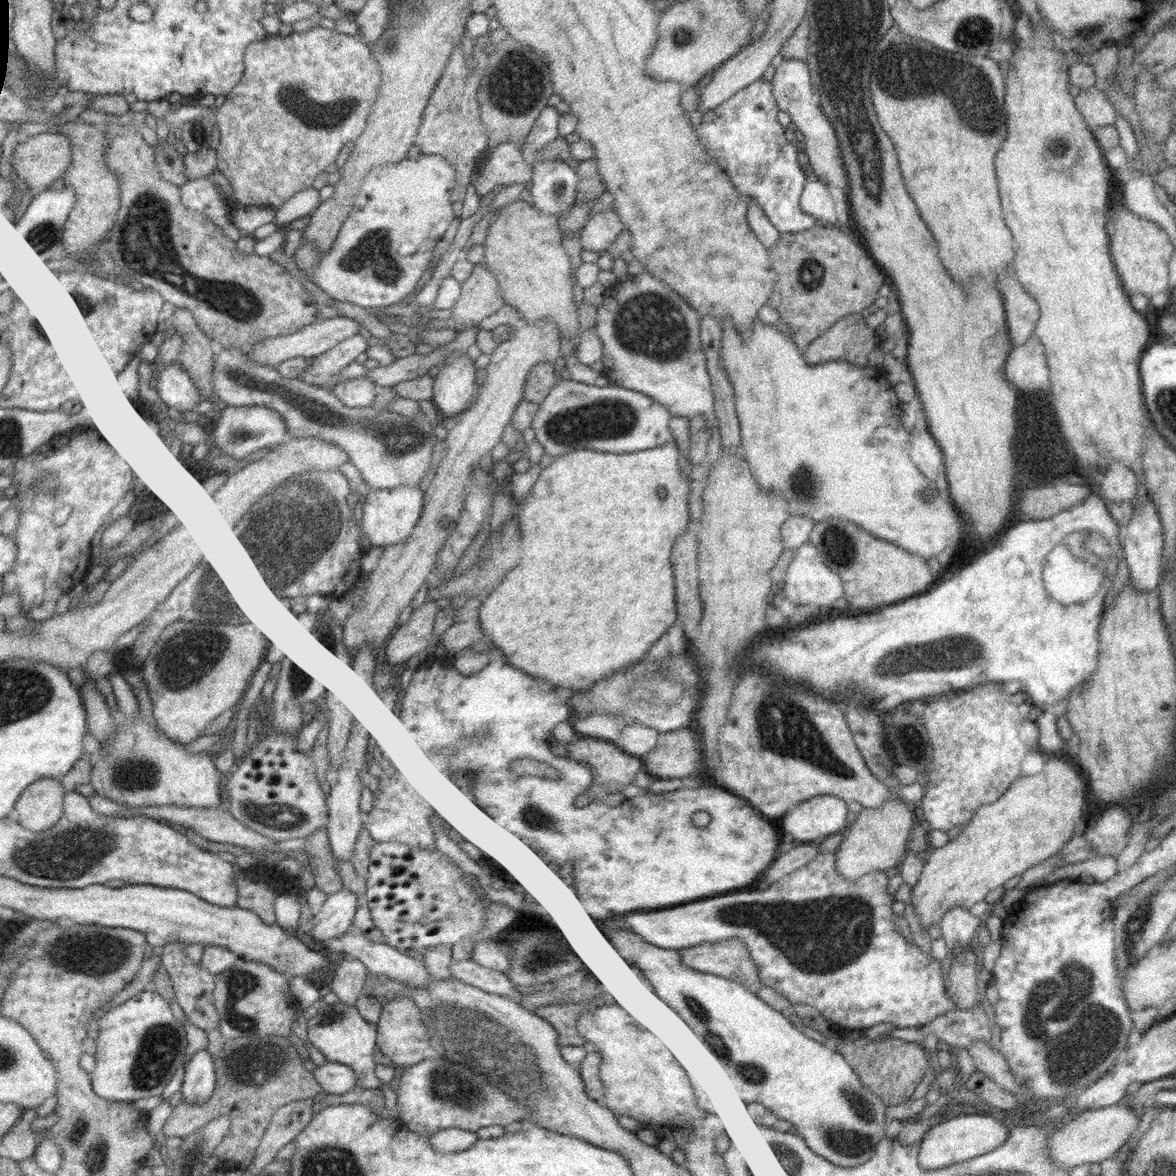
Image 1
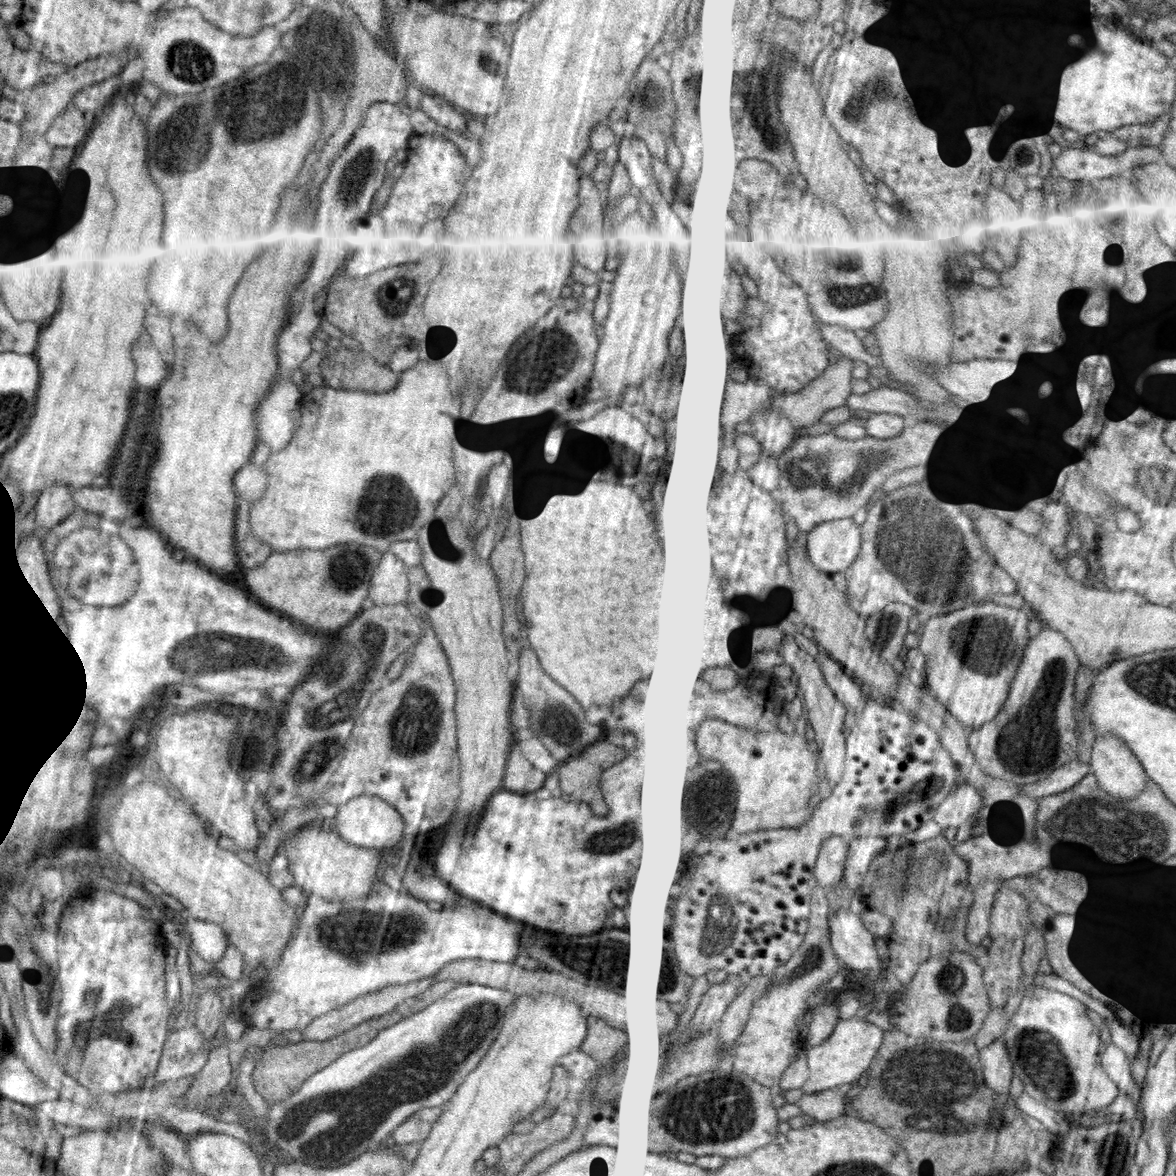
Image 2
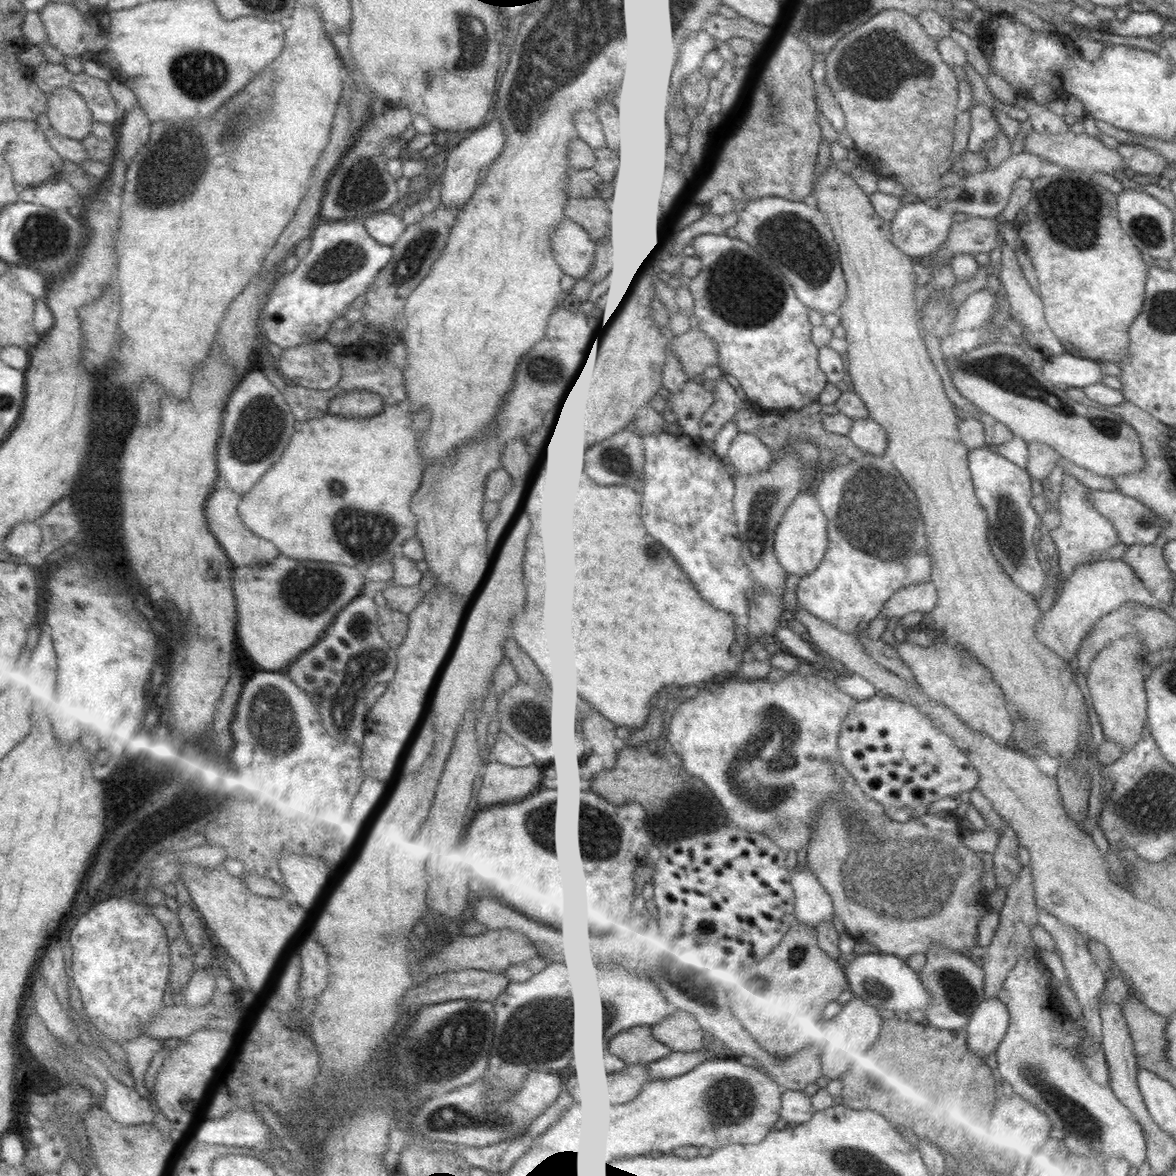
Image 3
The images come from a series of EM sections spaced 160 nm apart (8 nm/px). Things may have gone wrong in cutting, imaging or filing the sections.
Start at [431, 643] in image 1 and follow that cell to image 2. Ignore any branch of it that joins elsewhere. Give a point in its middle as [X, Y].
[827, 715]

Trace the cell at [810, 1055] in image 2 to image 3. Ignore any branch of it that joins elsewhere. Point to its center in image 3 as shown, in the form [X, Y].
[857, 1026]

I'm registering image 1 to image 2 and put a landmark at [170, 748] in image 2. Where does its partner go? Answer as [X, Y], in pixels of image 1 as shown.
[1002, 749]

